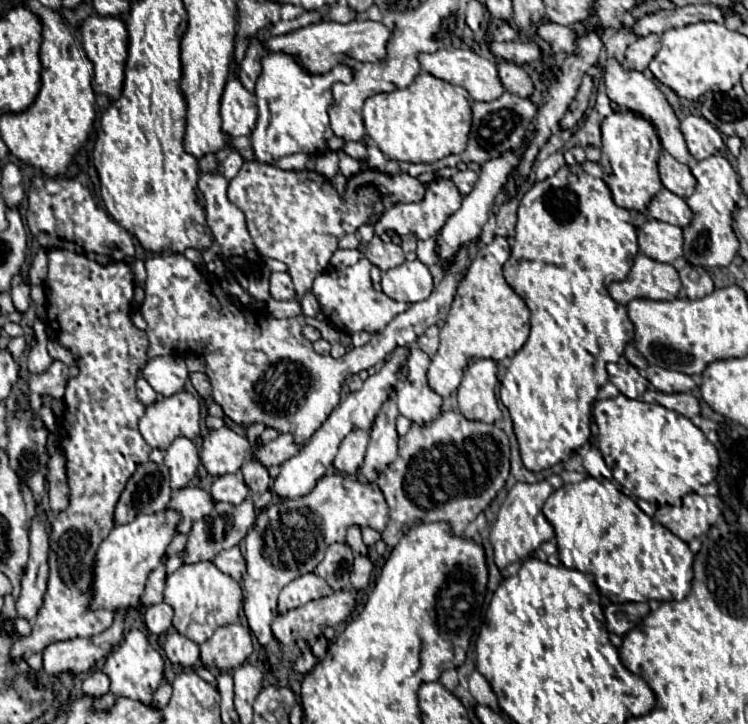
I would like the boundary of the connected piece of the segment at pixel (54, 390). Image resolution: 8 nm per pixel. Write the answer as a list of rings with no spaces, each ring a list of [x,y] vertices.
[[[52,362],[52,366],[44,374],[32,374],[28,380],[30,410],[34,414],[40,410],[42,394],[50,394],[52,398],[62,398],[68,378],[70,378],[68,366],[62,362]]]

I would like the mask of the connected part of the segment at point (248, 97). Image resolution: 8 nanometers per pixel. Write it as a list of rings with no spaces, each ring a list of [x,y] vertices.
[[[238,78],[226,82],[222,94],[222,130],[232,138],[250,136],[256,124],[256,98]]]

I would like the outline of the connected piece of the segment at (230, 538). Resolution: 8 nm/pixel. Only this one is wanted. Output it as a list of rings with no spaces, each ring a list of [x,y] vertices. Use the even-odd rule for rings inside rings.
[[[244,500],[242,504],[234,506],[234,504],[224,504],[224,502],[216,502],[214,504],[214,510],[204,516],[200,522],[194,522],[192,530],[188,532],[188,542],[186,542],[186,548],[184,548],[184,564],[194,564],[194,562],[212,562],[216,554],[220,554],[220,550],[228,550],[232,546],[238,546],[248,528],[252,528],[254,524],[254,506],[252,502]]]

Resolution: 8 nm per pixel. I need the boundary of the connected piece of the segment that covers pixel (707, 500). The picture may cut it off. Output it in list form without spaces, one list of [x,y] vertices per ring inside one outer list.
[[[686,494],[682,506],[660,506],[654,514],[662,526],[666,526],[672,534],[690,542],[710,530],[710,526],[720,516],[720,498],[718,496],[698,496]]]

